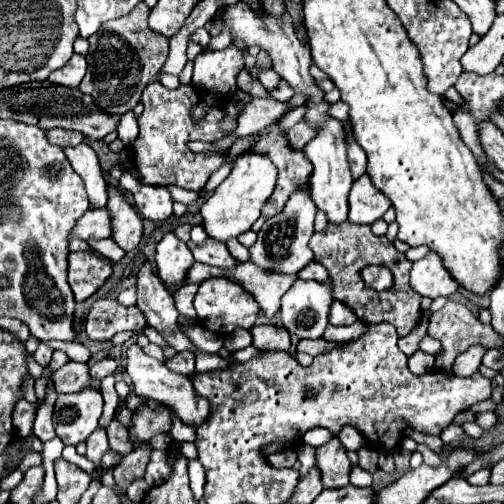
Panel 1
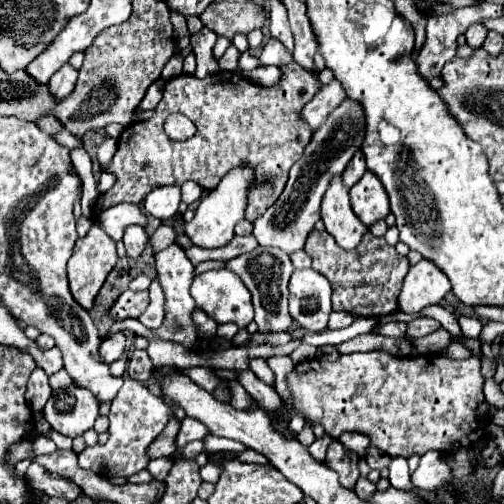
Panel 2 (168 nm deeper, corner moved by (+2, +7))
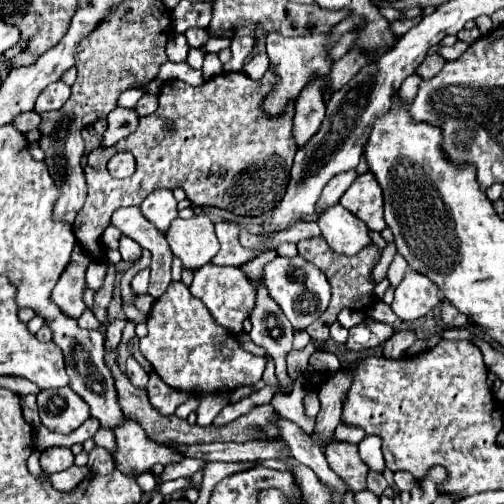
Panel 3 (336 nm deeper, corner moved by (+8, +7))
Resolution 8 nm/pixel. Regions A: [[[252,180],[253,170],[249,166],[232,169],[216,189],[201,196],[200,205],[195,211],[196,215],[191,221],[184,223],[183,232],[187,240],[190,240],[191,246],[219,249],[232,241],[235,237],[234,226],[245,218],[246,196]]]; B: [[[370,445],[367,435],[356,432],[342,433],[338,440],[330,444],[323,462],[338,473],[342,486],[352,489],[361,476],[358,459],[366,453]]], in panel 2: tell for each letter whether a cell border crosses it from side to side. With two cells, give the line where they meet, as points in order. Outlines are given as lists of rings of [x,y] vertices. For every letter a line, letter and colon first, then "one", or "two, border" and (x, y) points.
A: one
B: two, border (336, 440), (348, 448), (360, 456)

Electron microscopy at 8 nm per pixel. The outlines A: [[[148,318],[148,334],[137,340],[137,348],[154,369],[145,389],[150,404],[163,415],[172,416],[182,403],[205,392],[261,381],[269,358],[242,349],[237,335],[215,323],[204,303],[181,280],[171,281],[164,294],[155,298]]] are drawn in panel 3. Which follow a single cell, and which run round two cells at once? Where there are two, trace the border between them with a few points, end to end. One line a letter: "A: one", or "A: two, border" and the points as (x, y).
A: two, border (153, 371), (167, 384), (195, 391), (199, 395)

